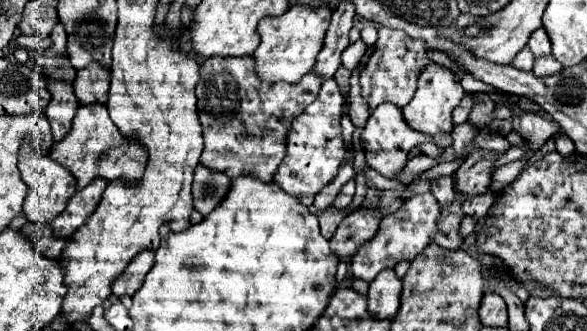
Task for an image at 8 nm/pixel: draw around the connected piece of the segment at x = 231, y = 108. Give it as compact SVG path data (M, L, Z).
M253 55L243 57L209 57L201 65L201 79L197 83L197 111L203 123L203 137L205 149L201 155L201 165L225 173L227 177L239 175L255 175L257 179L271 181L273 173L281 165L287 147L287 133L291 121L303 113L303 109L317 97L323 79L315 71L303 75L299 83L283 83L277 81L273 85L263 83L255 73L255 59Z

